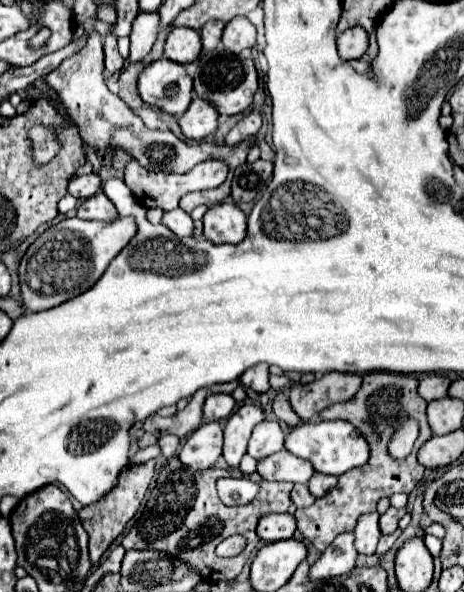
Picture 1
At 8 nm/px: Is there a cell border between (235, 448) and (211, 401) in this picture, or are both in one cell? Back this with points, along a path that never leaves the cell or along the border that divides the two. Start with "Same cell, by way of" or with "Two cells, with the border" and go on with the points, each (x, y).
Two cells, with the border (222, 423), (224, 423), (225, 420), (228, 420), (228, 417), (230, 417), (230, 415), (233, 413), (233, 410), (235, 410), (235, 408), (238, 405)

